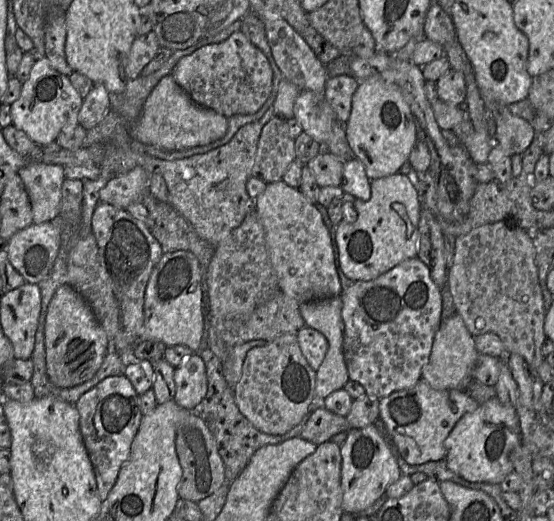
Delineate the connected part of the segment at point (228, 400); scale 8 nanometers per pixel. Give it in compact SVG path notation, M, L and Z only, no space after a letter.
M202 347L198 353L205 363L207 373L207 392L196 408L196 413L206 422L213 433L218 451L225 466L225 483L232 484L248 464L251 456L265 445L279 444L293 437L300 436L311 412L318 404L312 404L302 420L290 431L282 435L270 435L258 430L239 410L232 389L227 384L222 370L223 361L209 347Z

